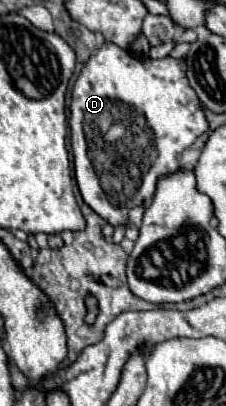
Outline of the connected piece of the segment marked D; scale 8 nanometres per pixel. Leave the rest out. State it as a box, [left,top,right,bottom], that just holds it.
[69,42,209,226]

